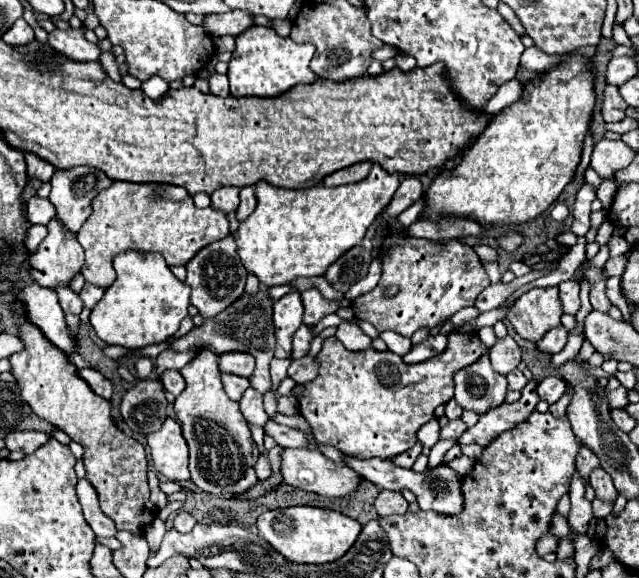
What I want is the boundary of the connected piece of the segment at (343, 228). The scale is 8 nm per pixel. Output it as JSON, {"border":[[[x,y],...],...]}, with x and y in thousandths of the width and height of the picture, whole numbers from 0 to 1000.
{"border":[[[593,284],[581,287],[571,311],[527,325],[443,329],[402,315],[402,360],[371,398],[371,436],[383,464],[421,498],[468,478],[505,478],[515,457],[568,419],[574,394],[615,346],[624,318],[624,301],[609,301]]]}

